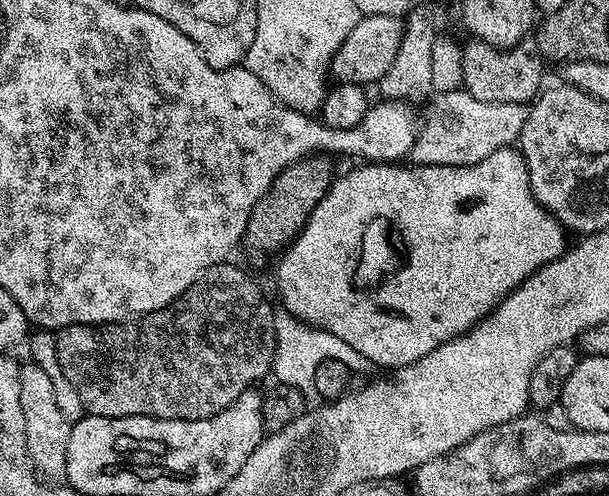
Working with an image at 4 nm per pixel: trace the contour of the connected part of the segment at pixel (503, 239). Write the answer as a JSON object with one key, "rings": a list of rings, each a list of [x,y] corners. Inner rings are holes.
{"rings":[[[515,147],[503,148],[482,162],[470,166],[426,166],[411,162],[364,162],[360,168],[352,168],[345,176],[337,175],[322,202],[310,214],[306,226],[296,235],[295,240],[279,253],[276,264],[276,292],[280,295],[283,311],[288,315],[312,325],[325,328],[334,338],[342,338],[346,346],[354,346],[358,354],[370,358],[377,369],[401,368],[410,362],[418,362],[430,350],[462,336],[480,323],[496,305],[501,304],[511,292],[530,274],[534,274],[543,264],[557,260],[566,250],[564,236],[566,229],[561,226],[553,213],[535,200],[530,190],[528,171],[523,156]]]}

